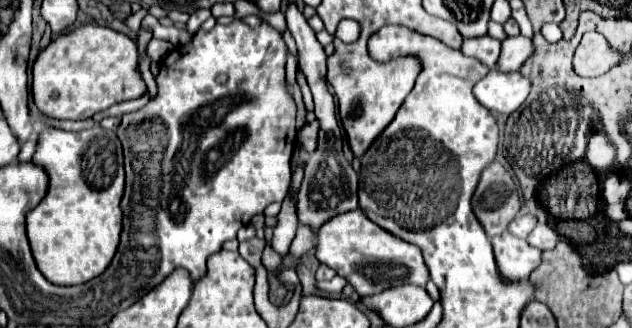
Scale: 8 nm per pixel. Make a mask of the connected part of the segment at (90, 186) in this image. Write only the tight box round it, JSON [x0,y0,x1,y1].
[26,126,124,286]

